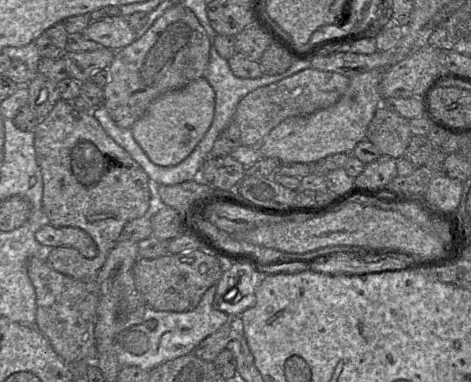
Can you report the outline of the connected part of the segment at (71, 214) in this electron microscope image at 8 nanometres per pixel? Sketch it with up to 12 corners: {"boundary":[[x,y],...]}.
{"boundary":[[60,99],[34,130],[46,223],[85,231],[95,279],[125,225],[151,214],[151,179],[93,114]]}

